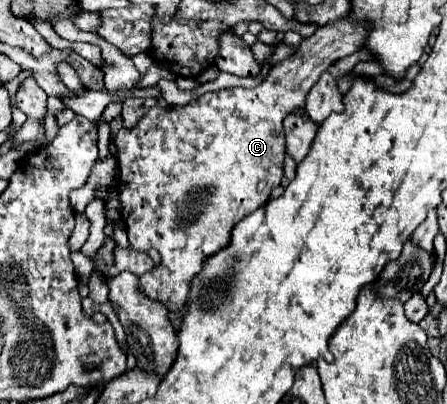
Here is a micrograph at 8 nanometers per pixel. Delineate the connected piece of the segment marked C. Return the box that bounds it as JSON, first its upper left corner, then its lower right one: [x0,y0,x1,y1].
[115,17,365,313]

